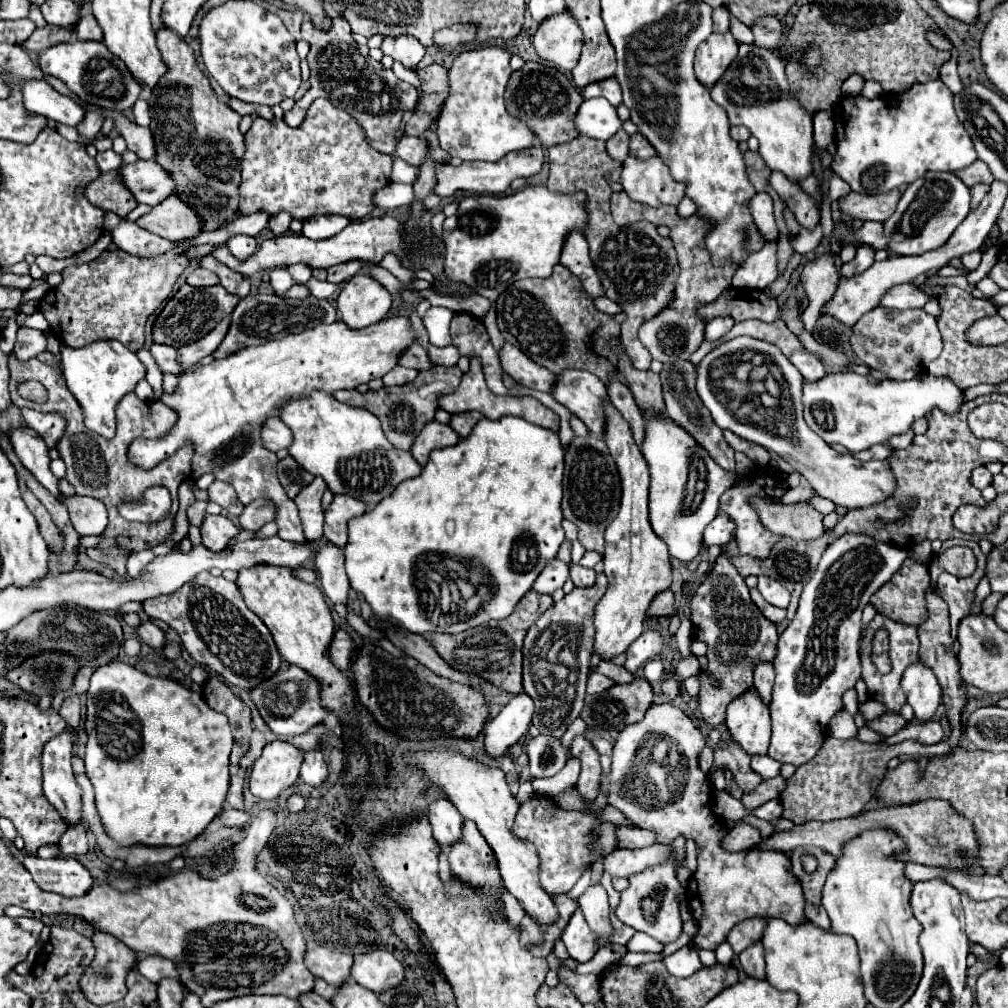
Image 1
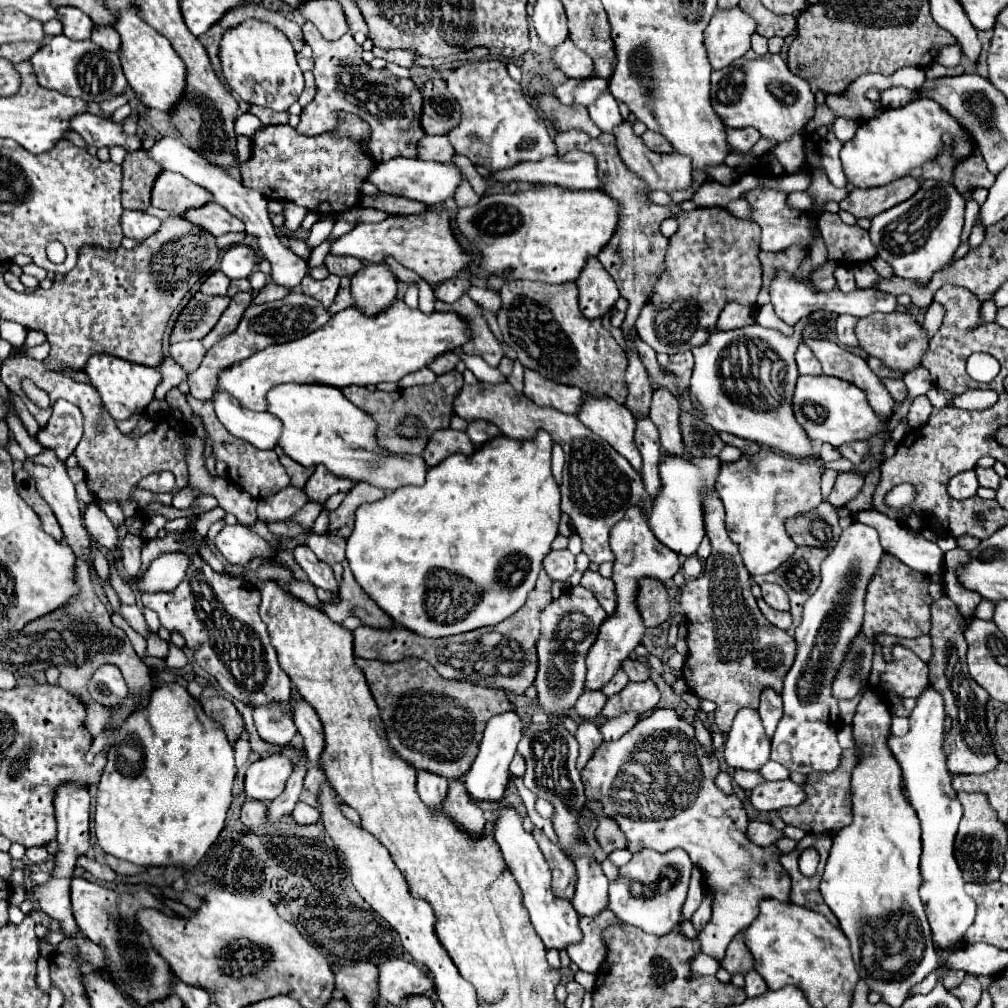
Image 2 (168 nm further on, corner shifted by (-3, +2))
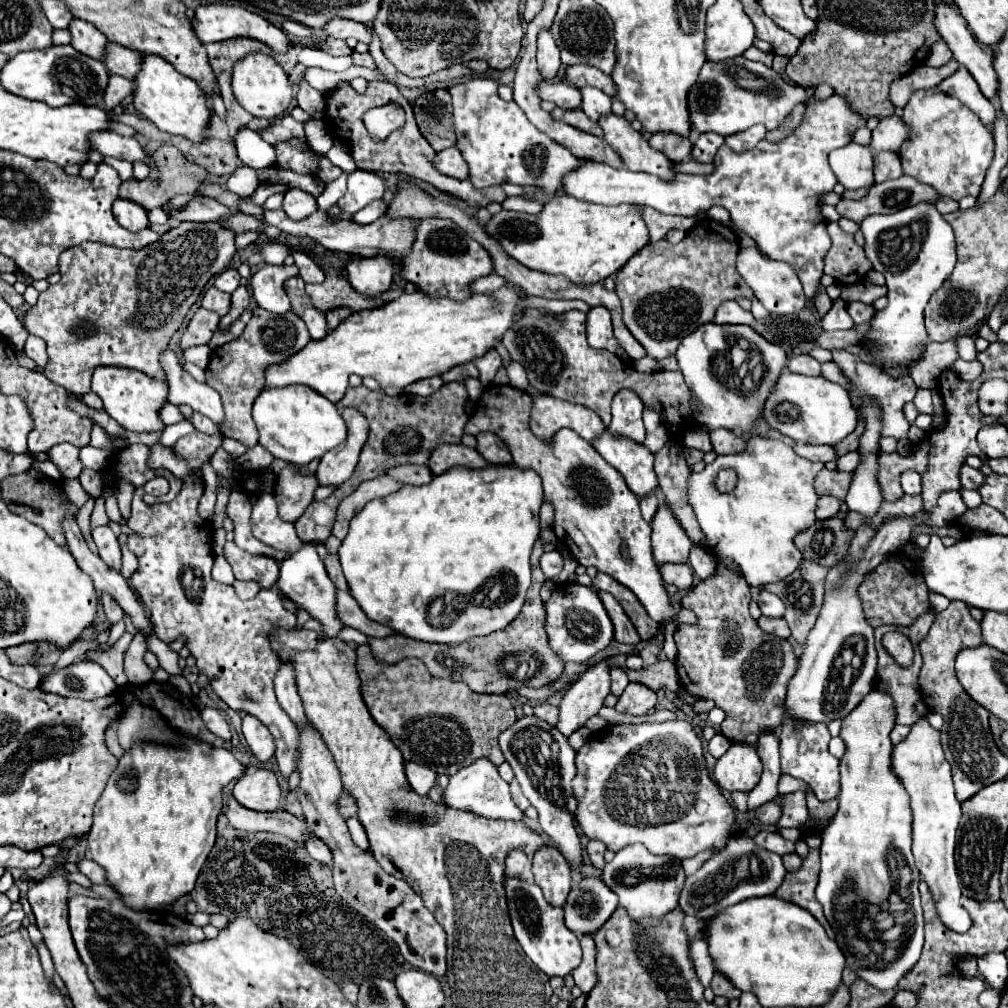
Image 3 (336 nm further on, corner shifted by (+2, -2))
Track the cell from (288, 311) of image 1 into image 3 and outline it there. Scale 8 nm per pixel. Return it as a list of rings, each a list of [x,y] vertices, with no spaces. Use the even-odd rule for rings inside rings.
[[[255,308],[245,332],[237,340],[227,342],[211,354],[205,374],[207,384],[215,388],[223,400],[225,426],[219,426],[219,430],[225,438],[235,438],[247,448],[253,448],[257,444],[257,428],[251,418],[251,406],[265,388],[265,368],[289,360],[293,354],[305,348],[309,340],[311,338],[305,322],[301,322],[301,318],[297,318],[293,312],[287,312],[285,316],[275,316],[267,310]]]

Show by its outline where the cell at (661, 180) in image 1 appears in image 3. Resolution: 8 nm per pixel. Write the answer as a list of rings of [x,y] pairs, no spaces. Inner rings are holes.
[[[607,114],[605,118],[599,118],[599,124],[605,132],[605,140],[613,146],[613,150],[617,150],[629,170],[655,174],[663,180],[671,180],[675,176],[671,170],[673,162],[665,158],[661,150],[653,150],[645,134],[637,132],[623,116]]]

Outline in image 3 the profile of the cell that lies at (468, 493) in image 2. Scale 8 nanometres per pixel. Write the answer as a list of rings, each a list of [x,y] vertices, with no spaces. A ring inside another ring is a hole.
[[[487,466],[483,470],[455,468],[455,470],[447,470],[441,476],[435,476],[431,484],[403,486],[401,490],[389,494],[387,498],[367,502],[365,508],[351,518],[349,534],[345,536],[345,540],[341,542],[341,548],[339,548],[339,560],[341,560],[343,574],[345,574],[345,580],[349,586],[349,594],[357,600],[357,604],[361,606],[361,610],[367,614],[369,620],[385,624],[413,640],[459,644],[469,638],[475,638],[475,636],[489,636],[491,632],[503,630],[517,618],[517,614],[521,612],[521,606],[525,602],[525,594],[527,594],[529,580],[531,580],[529,554],[539,536],[537,510],[541,508],[541,504],[543,504],[541,478],[533,470],[517,470],[517,466]]]

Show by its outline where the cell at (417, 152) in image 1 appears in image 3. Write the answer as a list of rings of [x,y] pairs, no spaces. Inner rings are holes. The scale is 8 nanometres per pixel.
[[[455,146],[453,148],[445,148],[443,152],[439,152],[435,156],[435,168],[441,174],[447,174],[447,176],[453,176],[453,178],[459,178],[459,180],[467,180],[469,178],[467,162],[463,160],[461,152]]]

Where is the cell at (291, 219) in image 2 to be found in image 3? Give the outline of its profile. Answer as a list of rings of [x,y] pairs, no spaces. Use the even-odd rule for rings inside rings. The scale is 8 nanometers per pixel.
[[[291,188],[285,194],[283,210],[287,212],[287,216],[291,220],[303,220],[303,218],[307,218],[309,214],[313,214],[317,210],[317,202],[315,202],[315,198],[309,192]]]

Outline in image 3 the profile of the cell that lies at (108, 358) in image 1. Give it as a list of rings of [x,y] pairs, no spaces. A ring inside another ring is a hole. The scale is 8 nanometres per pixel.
[[[99,366],[93,372],[91,392],[95,392],[103,400],[105,412],[127,430],[161,432],[165,428],[165,424],[159,418],[159,410],[167,402],[167,384],[161,380],[149,378],[139,370],[125,370],[119,366]]]

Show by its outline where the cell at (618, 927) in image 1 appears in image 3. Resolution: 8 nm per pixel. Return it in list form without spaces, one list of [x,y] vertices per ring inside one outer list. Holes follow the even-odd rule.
[[[583,934],[581,938],[581,948],[583,948],[583,960],[579,968],[573,970],[573,980],[581,988],[583,994],[589,994],[593,986],[597,984],[597,972],[595,972],[595,942],[591,934]]]

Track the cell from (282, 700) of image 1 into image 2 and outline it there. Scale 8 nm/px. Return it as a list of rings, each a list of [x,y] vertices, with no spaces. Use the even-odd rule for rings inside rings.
[[[272,702],[270,706],[256,706],[254,708],[254,722],[256,730],[262,740],[270,744],[290,744],[292,738],[298,734],[294,728],[294,704]]]

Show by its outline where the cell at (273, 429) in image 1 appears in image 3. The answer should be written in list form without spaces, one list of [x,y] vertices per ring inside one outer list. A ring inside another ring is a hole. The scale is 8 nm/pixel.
[[[169,346],[161,352],[161,368],[169,384],[169,402],[175,406],[191,406],[193,410],[209,416],[215,424],[221,424],[223,406],[219,394],[211,386],[195,382],[193,376],[183,368],[177,352]]]

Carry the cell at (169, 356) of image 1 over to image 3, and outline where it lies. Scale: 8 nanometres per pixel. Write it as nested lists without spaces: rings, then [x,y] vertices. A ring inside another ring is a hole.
[[[193,346],[193,348],[187,348],[183,352],[183,360],[185,362],[193,362],[193,364],[197,364],[203,370],[207,368],[209,358],[211,358],[211,348],[209,346]]]

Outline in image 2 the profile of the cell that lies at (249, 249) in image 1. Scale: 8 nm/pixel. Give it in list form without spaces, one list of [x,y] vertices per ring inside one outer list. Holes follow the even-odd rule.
[[[234,244],[230,246],[222,260],[220,270],[228,278],[248,278],[256,268],[256,252],[246,244]]]

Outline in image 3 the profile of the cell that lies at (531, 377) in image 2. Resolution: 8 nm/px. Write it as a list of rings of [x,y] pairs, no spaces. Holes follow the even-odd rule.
[[[553,396],[535,398],[531,432],[543,442],[551,442],[553,434],[557,434],[557,430],[561,428],[575,430],[581,438],[589,440],[589,444],[593,444],[593,440],[597,440],[607,430],[601,418],[585,406],[569,404]]]

